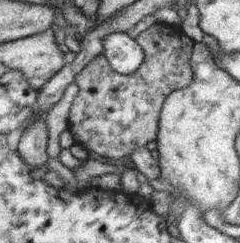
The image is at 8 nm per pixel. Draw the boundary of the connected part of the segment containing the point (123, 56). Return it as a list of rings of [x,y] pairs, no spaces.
[[[111,33],[103,37],[103,55],[113,70],[121,75],[135,74],[146,58],[144,48],[126,33]]]

